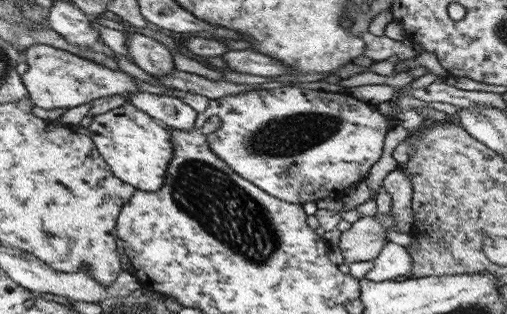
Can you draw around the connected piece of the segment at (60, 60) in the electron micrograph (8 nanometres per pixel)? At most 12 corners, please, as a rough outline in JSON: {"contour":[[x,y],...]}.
{"contour":[[31,44],[20,75],[33,106],[140,92],[131,76]]}

